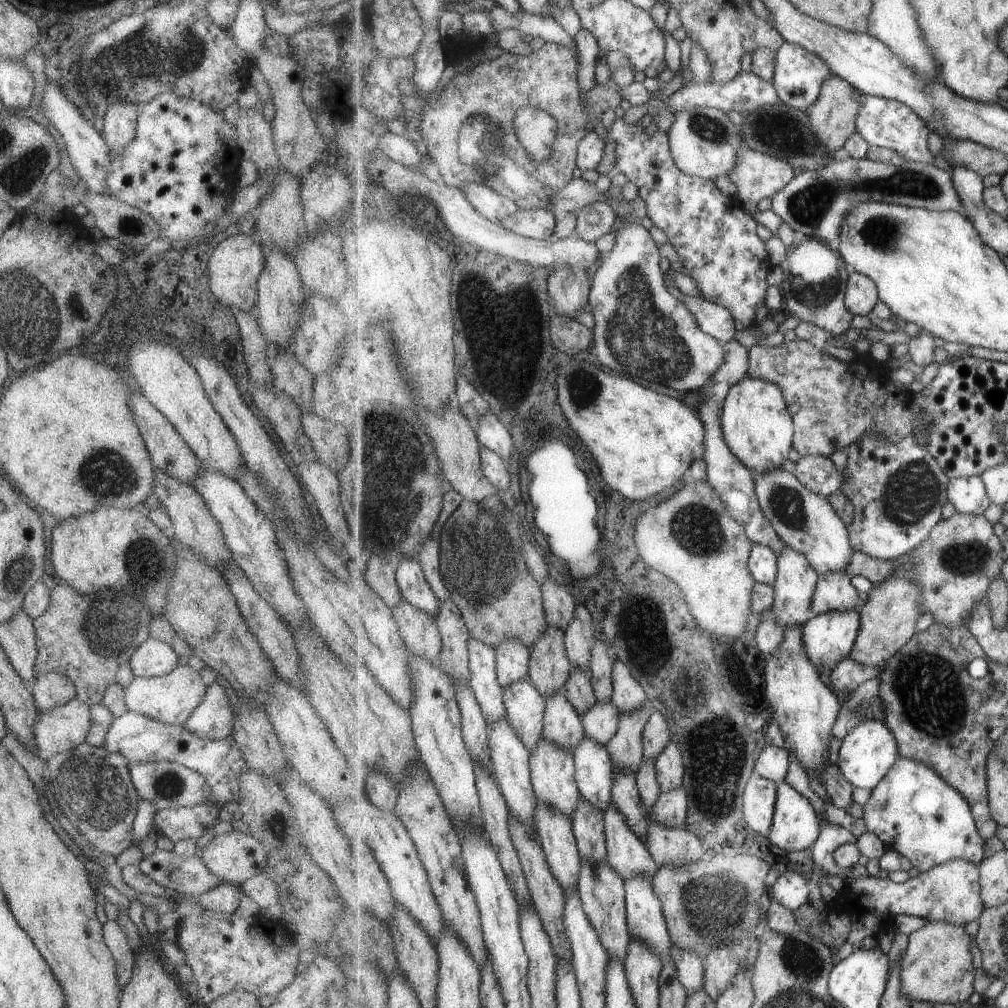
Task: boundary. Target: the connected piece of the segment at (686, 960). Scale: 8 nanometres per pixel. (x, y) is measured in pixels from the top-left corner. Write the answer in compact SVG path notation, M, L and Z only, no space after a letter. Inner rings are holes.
M673 944L673 961L679 973L679 980L687 989L687 994L699 992L705 988L705 959L697 952L681 950L681 946Z

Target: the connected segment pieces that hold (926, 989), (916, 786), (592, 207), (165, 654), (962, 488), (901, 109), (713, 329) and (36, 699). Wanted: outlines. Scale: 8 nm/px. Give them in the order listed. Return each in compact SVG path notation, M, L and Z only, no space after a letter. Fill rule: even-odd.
M931 921L909 934L909 943L901 964L901 990L912 1002L919 1000L919 1002L952 1003L959 1006L971 998L971 994L975 992L973 990L975 969L973 969L973 956L969 951L972 937L965 933L964 927L944 921Z
M900 757L891 772L871 791L871 796L863 808L863 819L867 828L877 834L890 850L907 858L919 871L931 870L945 864L949 859L965 858L979 865L986 858L986 840L977 826L968 799L955 786L945 782L945 778L927 762Z
M593 202L583 206L576 213L574 235L585 241L596 241L609 233L616 217L612 208L605 202Z
M148 637L133 651L129 666L135 677L161 676L175 668L177 657L168 644Z
M981 476L951 479L948 499L957 513L967 513L975 516L985 514L992 502L985 481Z
M859 94L861 112L857 117L857 132L871 145L891 148L901 152L909 162L933 162L934 154L929 150L928 138L931 133L928 123L910 106L899 100Z
M686 295L687 308L697 316L703 332L716 337L720 342L737 340L737 327L733 313L723 305L715 304L705 297Z
M48 672L36 678L31 688L31 698L38 712L45 712L75 699L75 688L65 676L57 672Z

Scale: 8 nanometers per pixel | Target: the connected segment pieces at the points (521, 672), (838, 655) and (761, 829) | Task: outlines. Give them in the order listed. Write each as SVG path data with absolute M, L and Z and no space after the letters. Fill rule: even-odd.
M507 638L496 650L499 684L503 688L528 678L531 649L517 638Z
M833 610L812 617L804 628L805 649L818 669L833 671L852 653L860 633L861 610Z
M755 772L746 786L745 818L749 826L764 837L768 837L773 828L778 801L778 785L774 780L763 778Z

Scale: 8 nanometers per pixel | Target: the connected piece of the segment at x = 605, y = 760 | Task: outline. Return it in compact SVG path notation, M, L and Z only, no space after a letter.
M585 736L574 754L576 779L585 802L605 812L613 804L614 764L609 749Z

